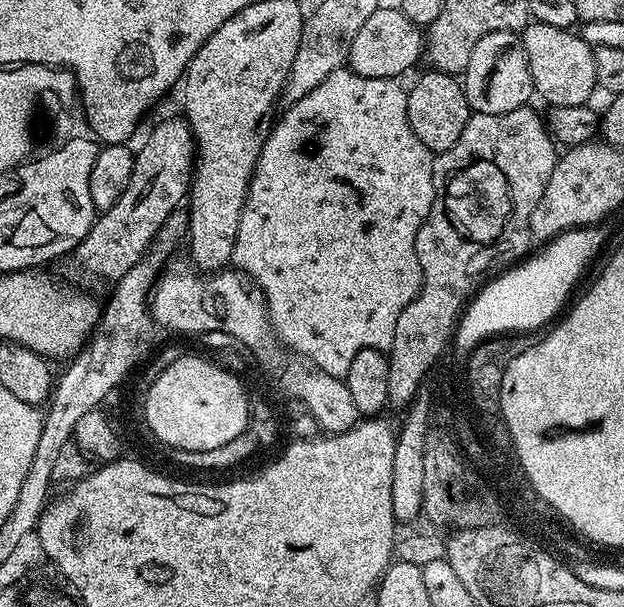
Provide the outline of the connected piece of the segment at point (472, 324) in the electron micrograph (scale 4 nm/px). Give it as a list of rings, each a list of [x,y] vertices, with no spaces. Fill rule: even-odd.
[[[589,226],[562,232],[543,245],[540,253],[529,255],[523,262],[489,279],[465,307],[454,333],[454,344],[467,354],[482,340],[501,334],[528,334],[547,320],[555,321],[568,302],[564,293],[576,279],[580,265],[588,256],[597,255],[604,244],[603,227]]]

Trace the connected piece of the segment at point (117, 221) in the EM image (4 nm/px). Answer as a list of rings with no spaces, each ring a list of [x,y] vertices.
[[[179,115],[164,120],[134,152],[134,174],[122,190],[122,198],[110,210],[99,213],[93,220],[86,238],[70,254],[80,268],[85,268],[100,280],[115,282],[134,266],[152,244],[162,222],[185,203],[190,192],[194,165],[198,159],[196,141],[187,119]]]

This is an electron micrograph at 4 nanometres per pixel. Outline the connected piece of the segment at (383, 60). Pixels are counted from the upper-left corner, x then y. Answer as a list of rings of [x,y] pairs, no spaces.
[[[382,6],[366,18],[366,26],[358,30],[354,46],[350,46],[348,64],[353,72],[366,78],[386,78],[396,80],[403,72],[408,72],[416,63],[421,63],[426,47],[426,36],[421,25],[410,22],[410,18],[399,7]]]

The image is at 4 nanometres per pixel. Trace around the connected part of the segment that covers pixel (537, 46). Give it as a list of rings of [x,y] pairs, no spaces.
[[[532,20],[522,29],[522,39],[526,58],[532,75],[532,86],[537,97],[545,100],[545,105],[582,106],[591,101],[592,91],[597,91],[596,67],[594,66],[594,49],[580,36],[579,31],[558,26],[546,26],[546,22]]]

